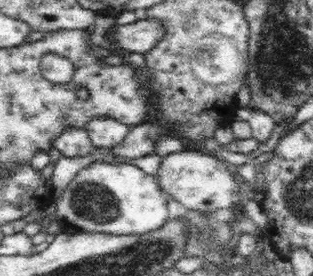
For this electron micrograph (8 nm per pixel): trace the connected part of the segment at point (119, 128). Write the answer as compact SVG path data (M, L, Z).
M92 118L84 127L94 147L108 149L124 141L132 127L115 118Z

